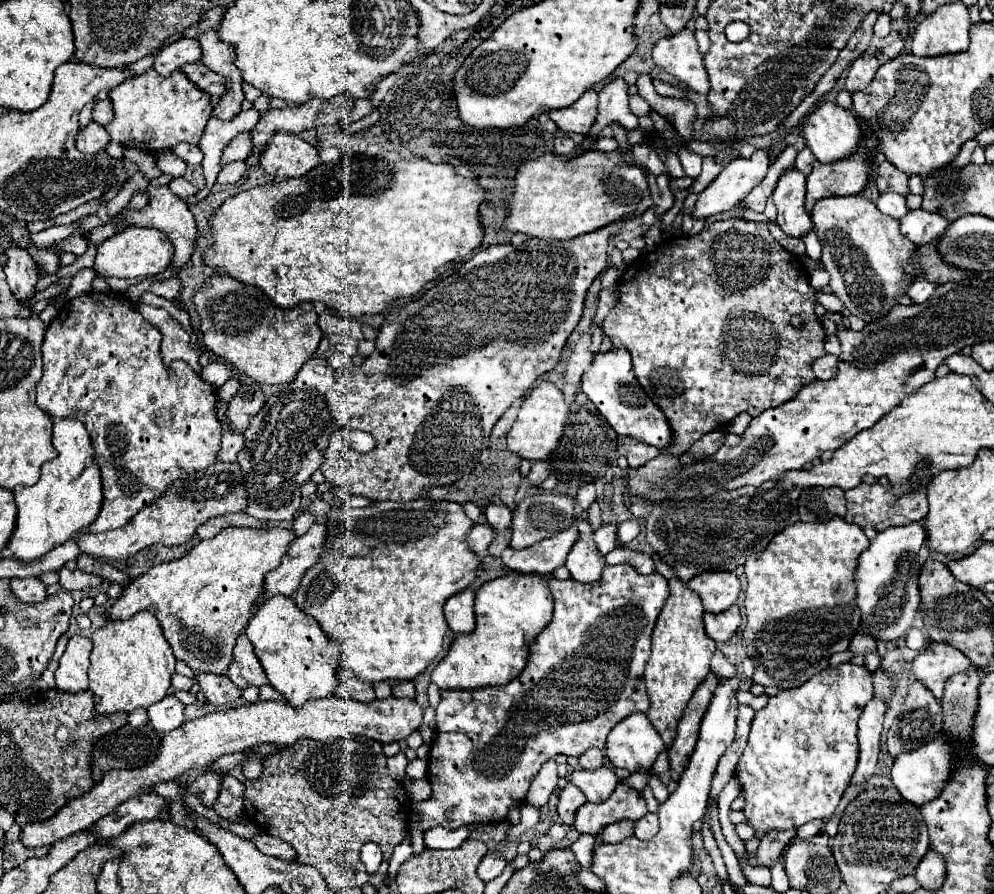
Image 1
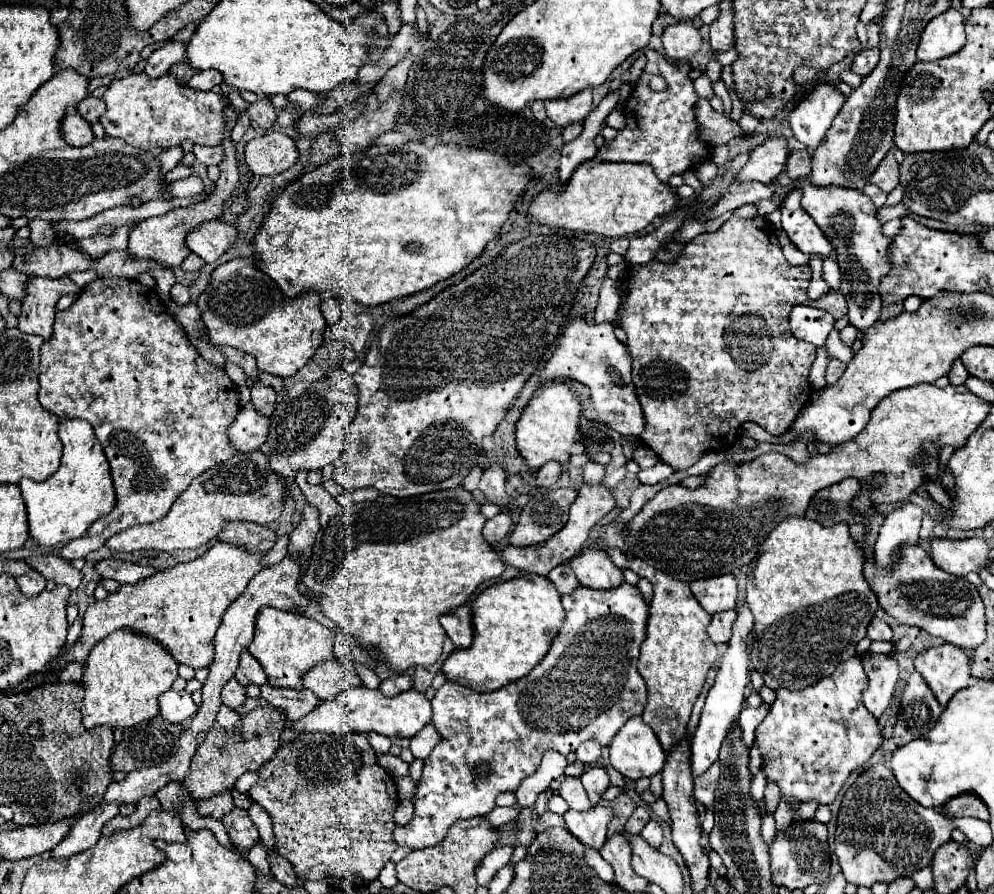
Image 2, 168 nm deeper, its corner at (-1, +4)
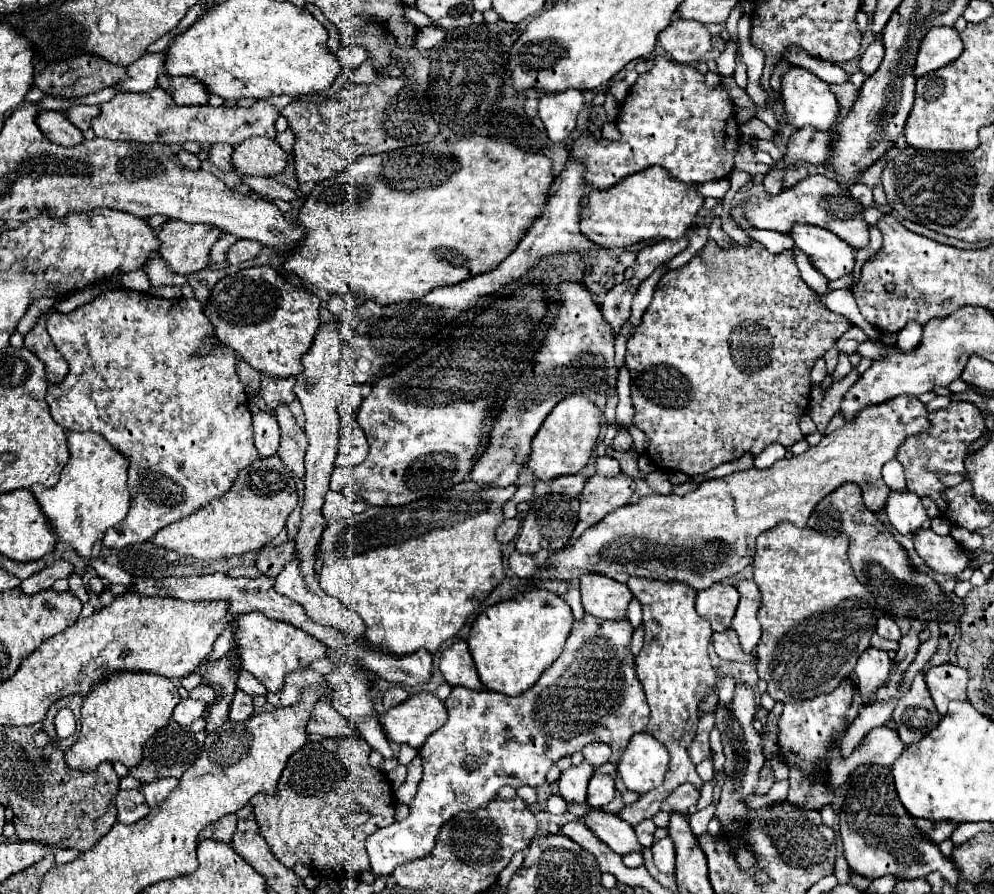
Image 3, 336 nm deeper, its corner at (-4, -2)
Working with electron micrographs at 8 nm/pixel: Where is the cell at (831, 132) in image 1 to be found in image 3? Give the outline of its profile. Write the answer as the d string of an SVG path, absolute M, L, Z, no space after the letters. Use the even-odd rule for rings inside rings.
M790 67L784 75L782 75L782 101L784 101L784 109L786 109L786 121L794 127L802 127L802 125L812 125L820 131L830 129L836 119L840 117L840 105L834 97L834 93L830 91L828 83L818 79L814 73L802 69L802 67Z

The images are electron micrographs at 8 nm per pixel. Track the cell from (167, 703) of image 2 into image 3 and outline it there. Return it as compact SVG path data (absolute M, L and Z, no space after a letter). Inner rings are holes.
M188 697L188 699L182 699L176 705L172 719L176 723L180 723L180 725L190 725L192 721L200 719L204 715L204 711L206 711L206 703L204 701L194 701L194 699Z

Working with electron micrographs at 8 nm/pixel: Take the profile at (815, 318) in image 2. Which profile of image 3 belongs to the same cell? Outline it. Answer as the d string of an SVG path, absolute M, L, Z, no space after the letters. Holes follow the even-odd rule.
M820 359L820 361L816 361L816 365L810 371L810 387L820 385L824 381L824 377L826 377L826 363L824 363L824 359Z

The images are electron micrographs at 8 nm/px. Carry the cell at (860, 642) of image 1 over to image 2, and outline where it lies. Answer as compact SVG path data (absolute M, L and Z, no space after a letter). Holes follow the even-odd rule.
M873 619L871 625L867 627L867 637L869 637L871 641L891 641L893 633L891 633L891 627L889 627L885 621Z

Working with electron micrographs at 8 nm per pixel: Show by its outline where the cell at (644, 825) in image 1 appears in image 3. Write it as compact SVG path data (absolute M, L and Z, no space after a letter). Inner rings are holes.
M664 837L664 839L656 841L650 849L652 849L654 865L658 867L658 871L662 871L666 875L672 875L674 873L674 859L676 859L672 839L670 837Z

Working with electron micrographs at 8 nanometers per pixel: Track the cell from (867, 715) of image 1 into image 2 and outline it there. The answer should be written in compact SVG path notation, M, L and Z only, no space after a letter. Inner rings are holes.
M863 655L863 667L869 677L869 687L863 691L863 705L873 717L881 717L891 705L897 683L897 661L889 655Z

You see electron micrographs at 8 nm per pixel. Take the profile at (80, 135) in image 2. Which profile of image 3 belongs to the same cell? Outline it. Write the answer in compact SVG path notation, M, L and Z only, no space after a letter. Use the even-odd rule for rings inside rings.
M40 111L38 119L36 119L40 131L56 145L62 147L72 147L84 141L82 131L78 131L64 113L60 111Z

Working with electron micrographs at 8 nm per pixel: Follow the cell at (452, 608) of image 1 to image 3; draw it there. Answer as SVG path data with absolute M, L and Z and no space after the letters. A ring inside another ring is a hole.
M456 641L450 645L442 657L440 657L440 671L444 679L454 687L466 687L472 691L484 691L486 687L480 683L480 677L476 673L472 655L468 651L466 641Z

